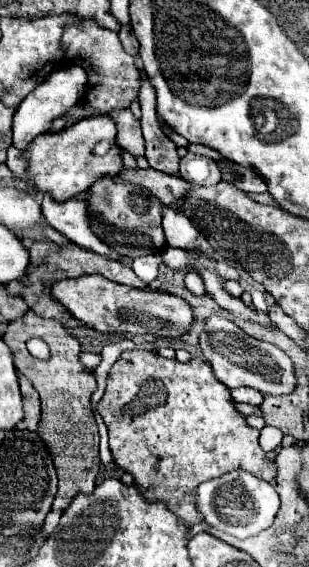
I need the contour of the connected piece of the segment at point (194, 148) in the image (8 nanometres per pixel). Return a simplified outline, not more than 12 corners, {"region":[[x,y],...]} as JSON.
{"region":[[190,144],[188,152],[214,161],[225,159],[219,152],[201,144]]}

